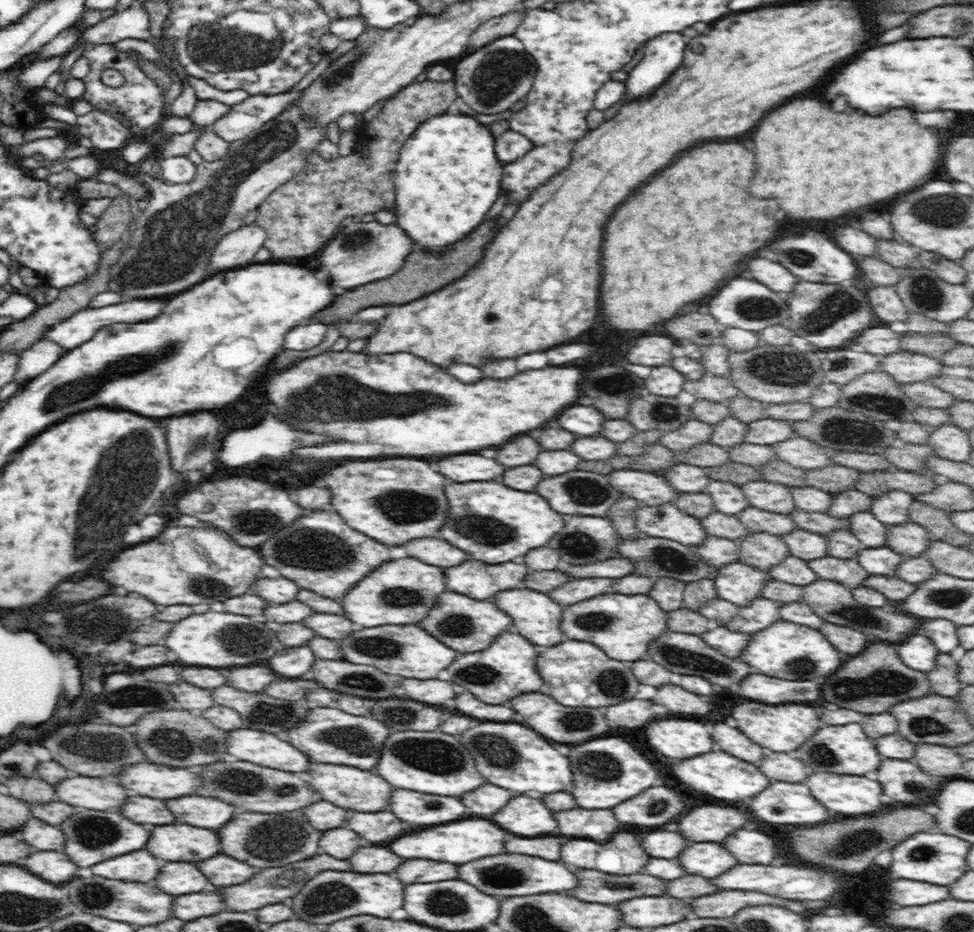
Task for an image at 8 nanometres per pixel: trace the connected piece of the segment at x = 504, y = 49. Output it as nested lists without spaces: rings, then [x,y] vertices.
[[[515,35],[502,36],[456,60],[456,84],[458,94],[468,108],[479,114],[494,115],[508,111],[522,100],[532,86],[538,73],[535,60],[528,57],[523,43]]]

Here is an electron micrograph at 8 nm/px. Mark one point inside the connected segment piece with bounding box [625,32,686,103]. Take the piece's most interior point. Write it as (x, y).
(663, 56)

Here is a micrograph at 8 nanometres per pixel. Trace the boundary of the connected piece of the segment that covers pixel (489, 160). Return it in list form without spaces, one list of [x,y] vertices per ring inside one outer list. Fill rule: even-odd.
[[[438,116],[438,120],[428,120],[409,136],[398,156],[395,185],[396,224],[422,248],[442,254],[452,244],[468,236],[476,226],[480,226],[490,212],[492,204],[500,194],[500,182],[503,178],[503,164],[498,162],[494,152],[494,138],[470,116]]]

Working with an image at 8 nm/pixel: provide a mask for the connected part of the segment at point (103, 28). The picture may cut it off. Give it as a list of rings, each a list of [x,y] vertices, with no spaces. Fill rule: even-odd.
[[[135,4],[90,27],[83,28],[79,43],[115,44],[126,38],[150,41],[153,36],[149,28],[148,9],[144,5]]]

